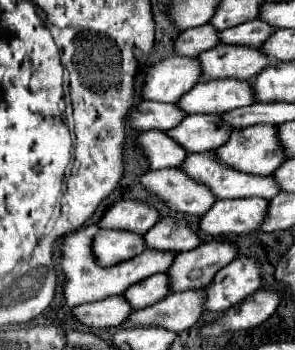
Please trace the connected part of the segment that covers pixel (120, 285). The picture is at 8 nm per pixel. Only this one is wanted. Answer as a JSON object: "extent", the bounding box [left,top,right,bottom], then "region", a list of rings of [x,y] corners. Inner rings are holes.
{"extent":[60,226,176,308],"region":[[[86,226],[80,228],[72,234],[66,234],[60,246],[60,270],[64,272],[64,286],[62,286],[62,294],[66,300],[66,306],[74,308],[86,302],[98,302],[102,298],[110,298],[110,296],[120,296],[124,294],[124,290],[128,290],[132,284],[158,274],[158,272],[166,272],[170,268],[170,262],[174,260],[176,254],[162,254],[162,252],[154,252],[154,250],[144,250],[138,258],[132,258],[130,262],[122,262],[110,268],[102,268],[94,262],[92,256],[92,238],[98,232],[98,226]]]}

